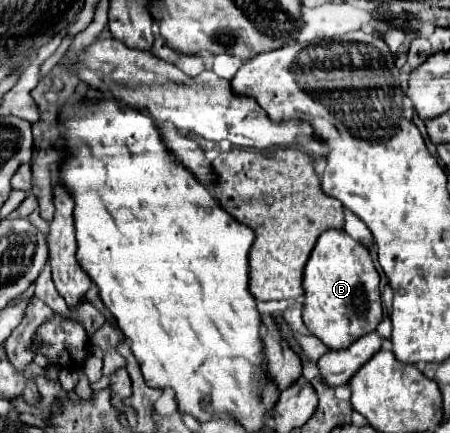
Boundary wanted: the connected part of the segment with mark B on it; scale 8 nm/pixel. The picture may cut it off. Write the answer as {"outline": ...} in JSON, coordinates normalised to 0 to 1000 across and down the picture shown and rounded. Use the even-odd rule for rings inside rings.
{"outline":[[[722,531],[673,628],[673,744],[731,808],[762,808],[798,776],[838,762],[851,734],[842,633],[820,577],[762,531]]]}

